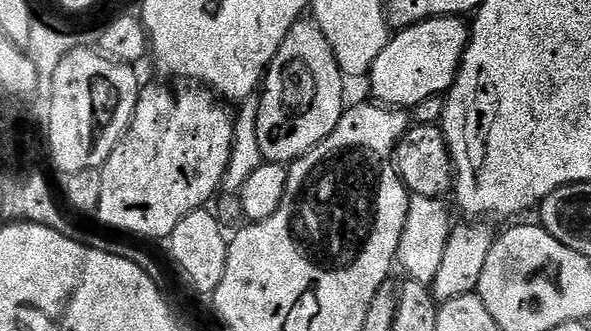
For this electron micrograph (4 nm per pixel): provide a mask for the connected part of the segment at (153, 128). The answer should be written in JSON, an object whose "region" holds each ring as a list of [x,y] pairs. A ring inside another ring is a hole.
{"region":[[[158,83],[162,84],[150,84],[147,88],[145,85],[139,91],[130,129],[122,135],[116,150],[112,150],[101,167],[104,182],[96,216],[107,224],[107,229],[119,228],[122,231],[119,233],[131,237],[147,236],[150,240],[165,241],[188,214],[205,209],[209,205],[206,203],[214,195],[219,195],[224,170],[228,170],[232,154],[236,125],[233,114],[226,109],[229,107],[209,88],[182,86],[178,93],[174,93],[166,85],[169,83]]]}

